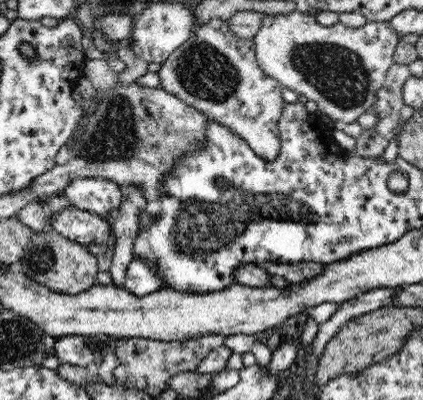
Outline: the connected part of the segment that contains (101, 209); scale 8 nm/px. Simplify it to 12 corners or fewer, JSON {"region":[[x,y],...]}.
{"region":[[75,181],[60,196],[105,217],[121,205],[117,184]]}

